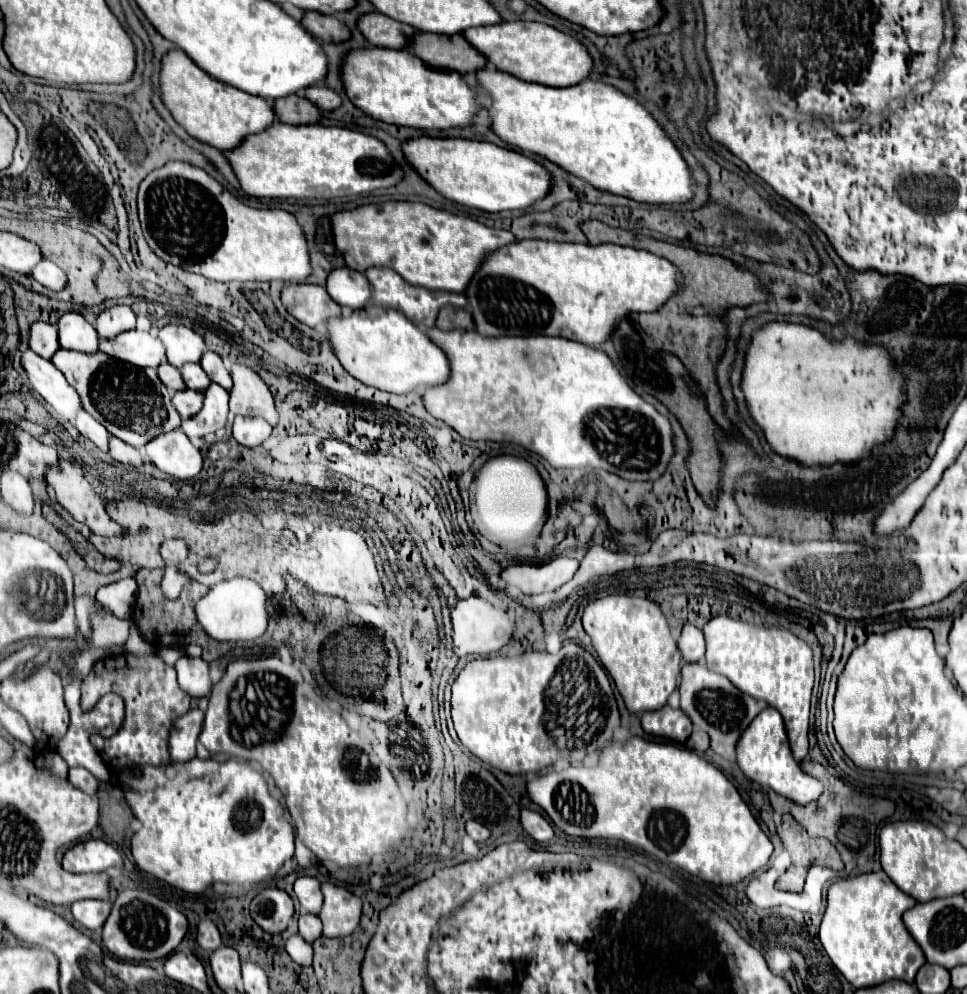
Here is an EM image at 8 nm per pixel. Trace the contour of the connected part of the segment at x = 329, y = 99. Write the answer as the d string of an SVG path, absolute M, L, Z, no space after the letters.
M314 85L312 89L306 91L306 97L310 101L314 101L322 111L334 111L342 105L342 99L336 91L332 91L330 87L326 85Z

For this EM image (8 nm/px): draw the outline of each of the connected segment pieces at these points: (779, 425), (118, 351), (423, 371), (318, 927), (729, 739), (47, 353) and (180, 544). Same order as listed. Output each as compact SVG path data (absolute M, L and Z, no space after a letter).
M768 323L764 329L760 329L754 335L752 345L748 347L746 367L744 367L744 375L742 375L742 391L744 391L744 397L748 401L750 413L752 413L754 421L764 429L764 435L766 435L768 443L772 445L772 449L776 453L784 455L784 457L796 457L798 461L802 461L806 465L832 465L836 461L856 461L856 459L868 457L870 449L874 445L884 443L894 433L894 423L898 419L898 409L904 401L904 395L902 395L900 389L902 389L902 379L894 373L894 363L882 347L858 345L854 339L834 343L834 341L826 339L820 331L804 327L804 325L796 325L796 323Z
M130 329L130 331L124 331L120 335L116 335L112 341L102 341L100 339L100 349L110 355L110 357L116 357L120 361L126 361L126 363L132 363L136 367L158 367L162 357L164 357L164 345L160 343L158 337L152 337L148 331L138 331L138 329Z
M366 305L350 317L336 317L328 321L328 331L340 363L364 385L404 395L416 389L444 385L450 377L446 353L412 321L408 321L402 313L396 313L396 309Z
M300 915L298 919L298 929L300 929L300 935L312 943L314 939L318 939L322 935L322 923L318 919L318 915Z
M684 663L682 665L682 683L680 683L680 705L682 711L690 717L694 729L706 731L712 741L712 751L724 757L726 761L736 761L736 743L750 721L768 707L766 701L754 699L740 689L736 689L724 675L712 673L704 663Z
M34 321L30 323L30 337L28 337L28 347L38 353L40 357L50 359L58 349L58 331L56 325L44 323L44 321Z
M170 539L170 541L164 541L162 543L160 553L162 553L162 557L168 563L166 569L176 569L176 563L180 563L180 561L186 559L188 545L184 541L180 541L180 539Z

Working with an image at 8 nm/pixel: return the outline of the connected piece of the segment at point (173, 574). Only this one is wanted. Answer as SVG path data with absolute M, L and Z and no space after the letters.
M178 569L176 571L164 571L164 577L160 581L160 589L162 589L166 599L178 599L188 581L190 579L184 573L180 573Z

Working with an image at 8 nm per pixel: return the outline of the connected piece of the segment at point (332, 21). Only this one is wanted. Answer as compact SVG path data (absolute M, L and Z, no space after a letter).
M306 13L306 17L302 19L302 25L322 43L344 43L344 41L350 41L352 37L346 23L334 15Z

